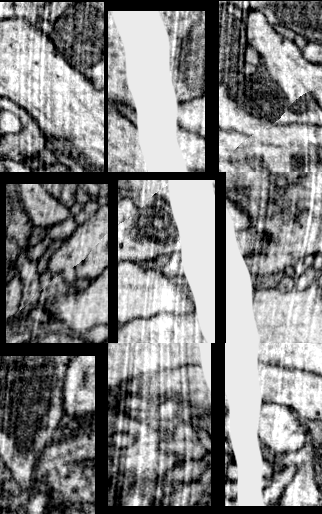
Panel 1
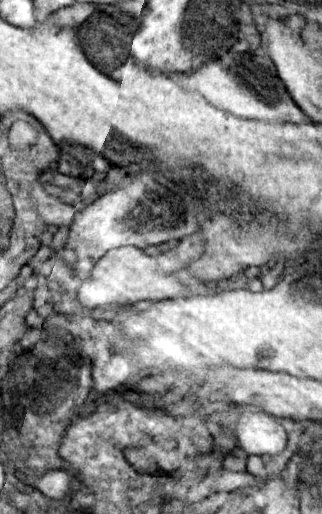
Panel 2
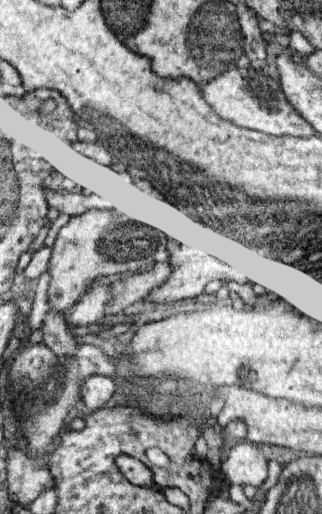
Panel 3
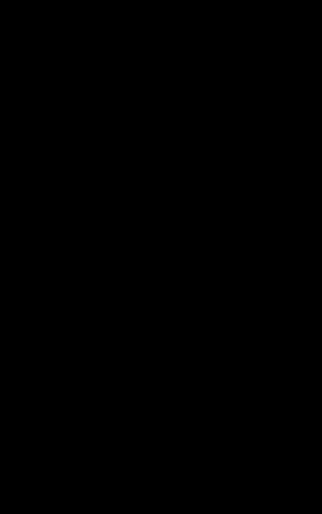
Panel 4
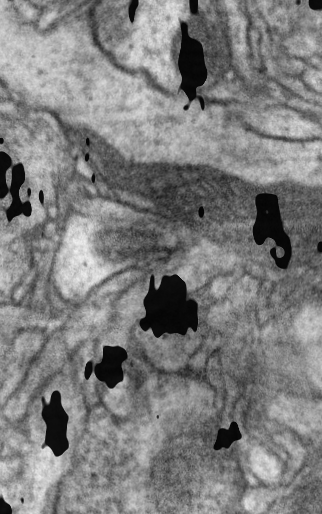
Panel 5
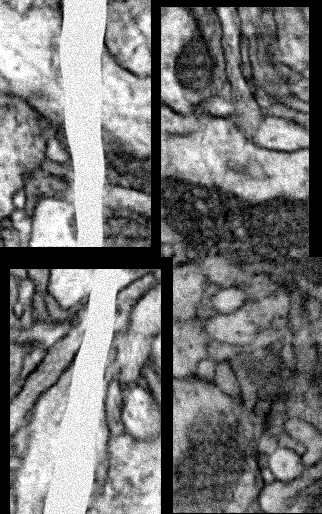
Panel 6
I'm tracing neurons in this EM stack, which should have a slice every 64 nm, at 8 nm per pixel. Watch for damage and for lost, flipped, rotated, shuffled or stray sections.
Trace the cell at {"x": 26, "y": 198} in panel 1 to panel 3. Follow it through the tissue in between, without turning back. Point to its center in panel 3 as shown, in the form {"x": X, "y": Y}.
{"x": 71, "y": 204}

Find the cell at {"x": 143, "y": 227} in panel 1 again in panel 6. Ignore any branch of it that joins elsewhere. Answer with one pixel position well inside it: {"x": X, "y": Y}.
{"x": 70, "y": 236}

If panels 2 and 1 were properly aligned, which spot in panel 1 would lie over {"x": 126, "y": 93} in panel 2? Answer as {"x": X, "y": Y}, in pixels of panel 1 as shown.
{"x": 92, "y": 117}

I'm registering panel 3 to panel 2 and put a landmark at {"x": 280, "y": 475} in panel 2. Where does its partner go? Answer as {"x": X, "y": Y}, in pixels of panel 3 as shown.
{"x": 260, "y": 506}

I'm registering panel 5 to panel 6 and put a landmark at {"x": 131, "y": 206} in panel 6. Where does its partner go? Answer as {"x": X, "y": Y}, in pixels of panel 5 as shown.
{"x": 119, "y": 220}

